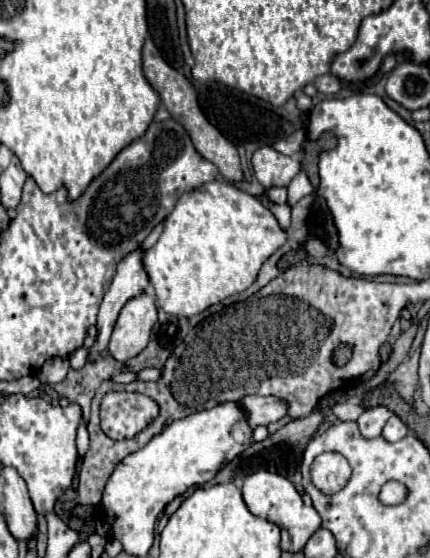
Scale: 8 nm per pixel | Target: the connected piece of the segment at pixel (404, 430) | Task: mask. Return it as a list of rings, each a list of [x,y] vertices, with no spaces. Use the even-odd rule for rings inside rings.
[[[393,415],[393,417],[387,421],[385,429],[383,429],[383,437],[385,437],[387,441],[399,441],[399,439],[405,437],[407,433],[409,433],[407,423],[403,423],[397,415]]]

